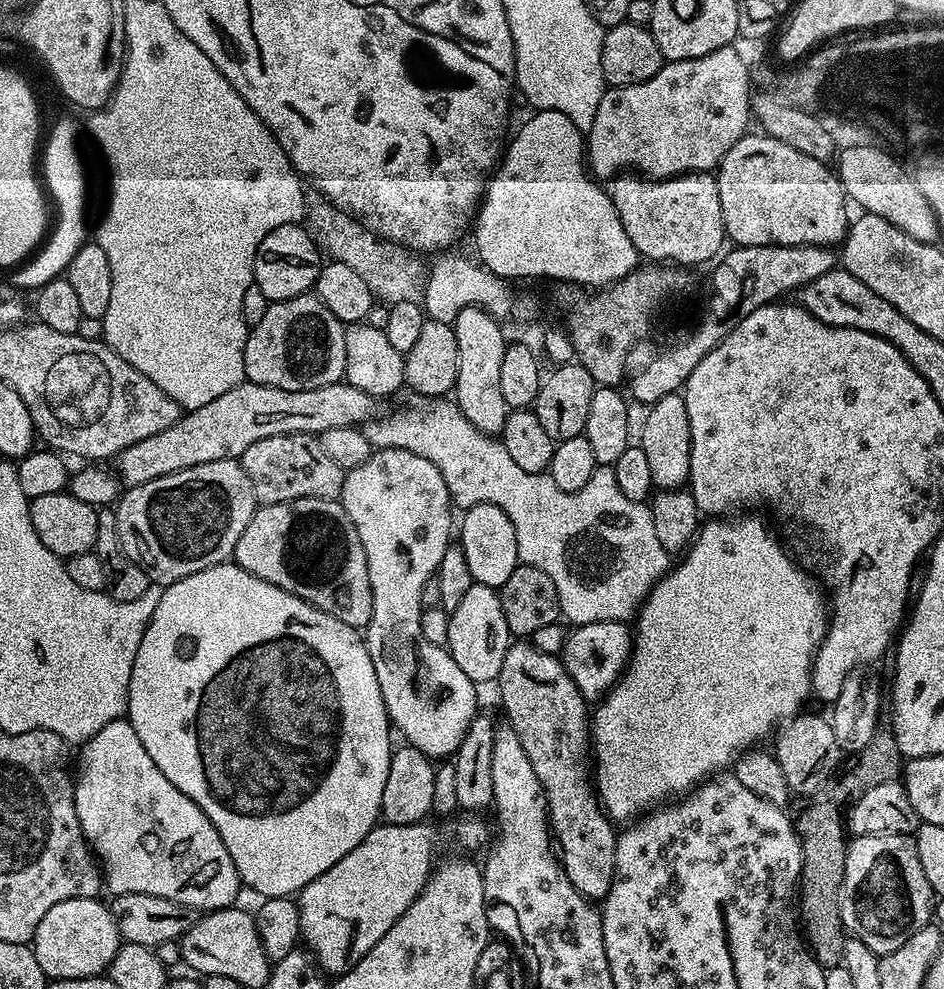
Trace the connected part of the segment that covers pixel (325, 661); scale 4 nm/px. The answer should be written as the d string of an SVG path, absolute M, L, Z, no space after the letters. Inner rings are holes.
M235 562L216 564L212 568L202 570L198 574L190 574L190 578L182 578L164 588L162 598L148 623L146 634L142 634L138 654L134 658L134 670L130 670L126 719L134 726L134 734L138 734L142 746L146 746L146 754L150 754L150 758L154 758L154 766L158 766L158 770L162 770L162 774L166 774L166 778L170 778L170 782L174 782L174 786L178 786L178 790L182 790L182 794L186 794L186 798L193 800L202 810L202 814L206 814L206 818L210 818L210 822L218 830L226 850L230 850L230 858L236 864L241 881L247 887L249 884L260 895L260 898L291 897L293 894L298 894L307 884L314 882L314 878L318 878L318 874L326 874L326 870L330 870L330 866L334 866L334 862L338 862L338 858L346 858L346 854L350 854L350 850L354 850L354 846L361 844L366 838L366 834L370 834L370 830L375 828L381 819L382 790L386 787L386 774L390 774L390 758L394 751L394 743L392 744L391 738L388 737L388 728L390 732L388 711L384 705L382 690L378 686L378 674L374 674L374 662L370 662L365 637L357 629L346 626L346 622L342 622L338 618L318 610L310 602L250 574Z

